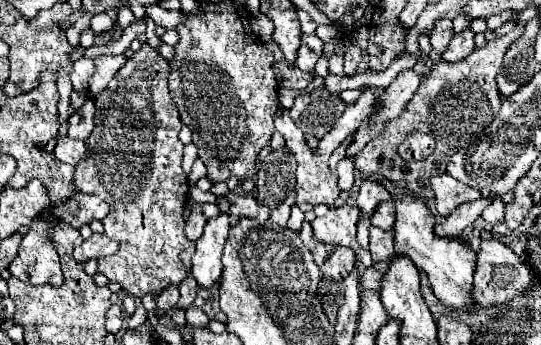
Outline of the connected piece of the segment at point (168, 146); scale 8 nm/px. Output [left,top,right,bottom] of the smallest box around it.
[73,45,193,297]

